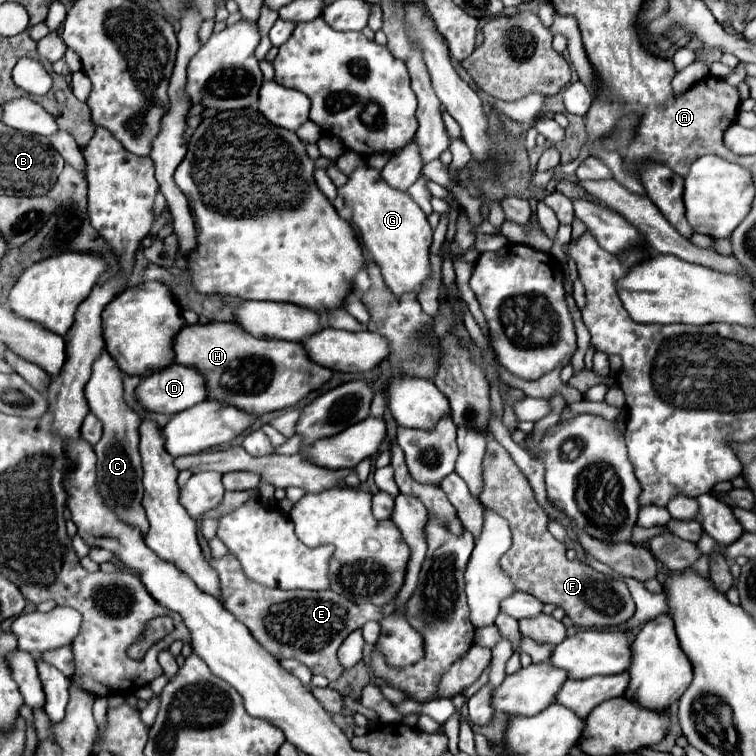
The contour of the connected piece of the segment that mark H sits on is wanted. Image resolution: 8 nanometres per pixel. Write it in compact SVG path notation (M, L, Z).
M209 322L185 326L175 336L175 362L197 366L207 376L209 400L225 402L257 416L295 406L309 392L319 390L333 370L315 364L301 342L265 340L245 334L235 322Z

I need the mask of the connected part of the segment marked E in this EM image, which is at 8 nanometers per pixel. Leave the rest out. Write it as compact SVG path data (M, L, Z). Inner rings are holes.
M227 554L223 558L211 558L211 568L219 574L219 584L221 584L221 602L223 606L239 620L243 622L251 636L269 652L273 654L277 660L287 660L287 658L295 658L299 662L303 662L305 666L309 666L309 670L313 674L321 674L329 680L337 680L339 674L343 672L343 666L337 660L337 650L343 644L343 640L353 632L353 630L361 630L365 626L365 622L369 620L381 620L383 616L383 608L379 606L371 606L371 604L363 604L357 606L353 602L349 602L347 598L335 594L333 590L279 590L279 588L267 588L261 586L257 582L251 582L245 578L241 564L233 558L233 554Z

